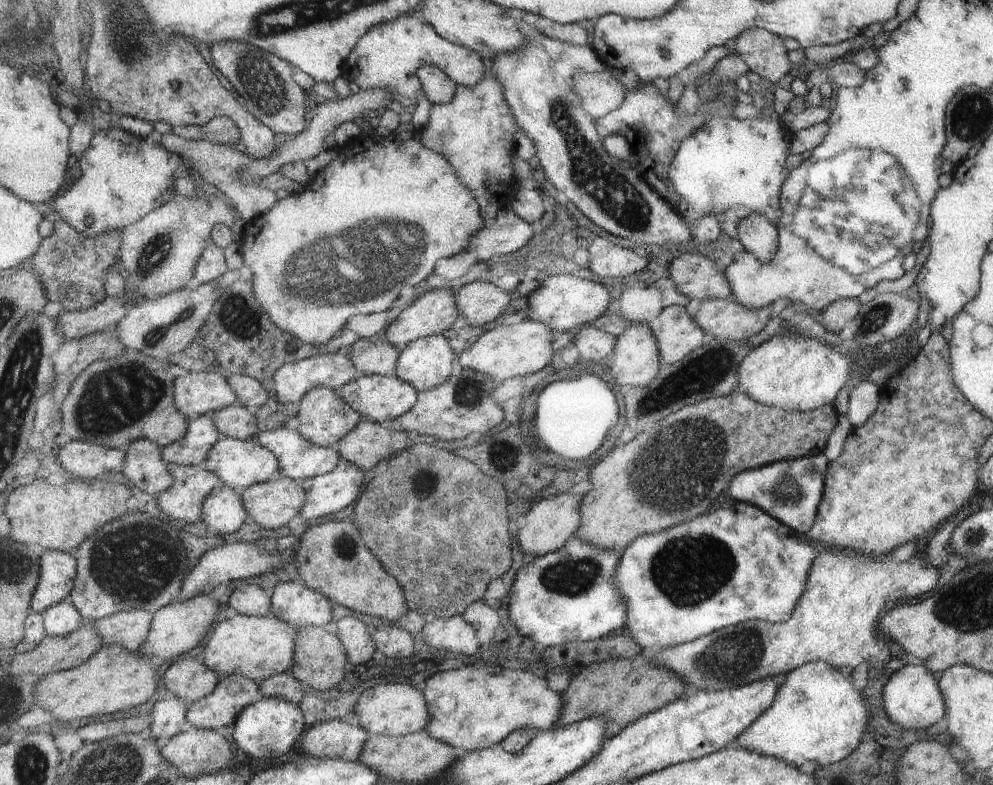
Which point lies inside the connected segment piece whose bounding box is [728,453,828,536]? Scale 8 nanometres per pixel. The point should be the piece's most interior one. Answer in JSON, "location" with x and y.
{"location":[789,491]}

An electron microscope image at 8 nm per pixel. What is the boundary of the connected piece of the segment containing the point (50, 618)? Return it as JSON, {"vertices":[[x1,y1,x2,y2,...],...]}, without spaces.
{"vertices":[[70,600,53,605,44,612,46,631,54,637,67,636,78,631,84,622,84,616]]}

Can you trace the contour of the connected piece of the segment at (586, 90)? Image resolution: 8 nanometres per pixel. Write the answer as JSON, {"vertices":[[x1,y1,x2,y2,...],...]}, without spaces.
{"vertices":[[610,71,575,73,575,90,583,108,596,120,616,111,626,99,627,88]]}

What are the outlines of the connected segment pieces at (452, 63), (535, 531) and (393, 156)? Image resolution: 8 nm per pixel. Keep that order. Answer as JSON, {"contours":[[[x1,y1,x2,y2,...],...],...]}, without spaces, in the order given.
{"contours":[[[409,14,398,17,397,20,371,27,370,31,359,39,355,52,347,58,347,65,341,76,345,77,347,81,355,82,363,91,369,89,389,91,392,100,412,110,419,98,423,96,418,70,431,64,452,78,457,86,467,88,478,85,486,76,489,68,489,64,484,62,479,53,448,41,419,14]],[[555,495,535,503,518,530,518,546,522,553,535,558,558,552,582,525,581,504,584,495]],[[367,134,339,148,337,152,337,157,321,172,315,174,315,180,305,186,302,193,291,193,288,197,279,199,266,215,246,221,240,240,244,263,247,264,248,270,256,276,254,293,266,309,270,319,285,332,291,333,309,344,327,344,333,336,340,336,349,319,354,316,382,313,389,310,391,304,401,296,401,290,407,284,414,286,423,282,427,276,434,274,434,268,442,258,455,257,463,250,467,250,470,240,487,224,482,217,476,196,462,183,452,162,441,153,427,148,414,135,408,141,391,142,390,138]]]}

